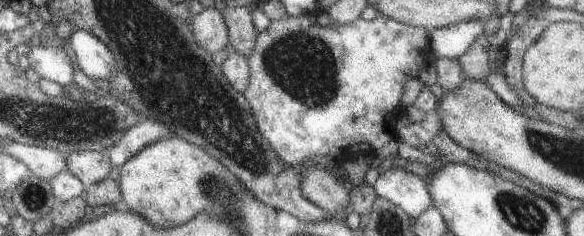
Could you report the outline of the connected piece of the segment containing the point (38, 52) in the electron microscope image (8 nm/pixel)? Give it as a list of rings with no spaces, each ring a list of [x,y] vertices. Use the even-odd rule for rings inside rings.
[[[35,46],[27,53],[28,62],[40,78],[57,82],[67,90],[74,90],[74,66],[64,46]]]

